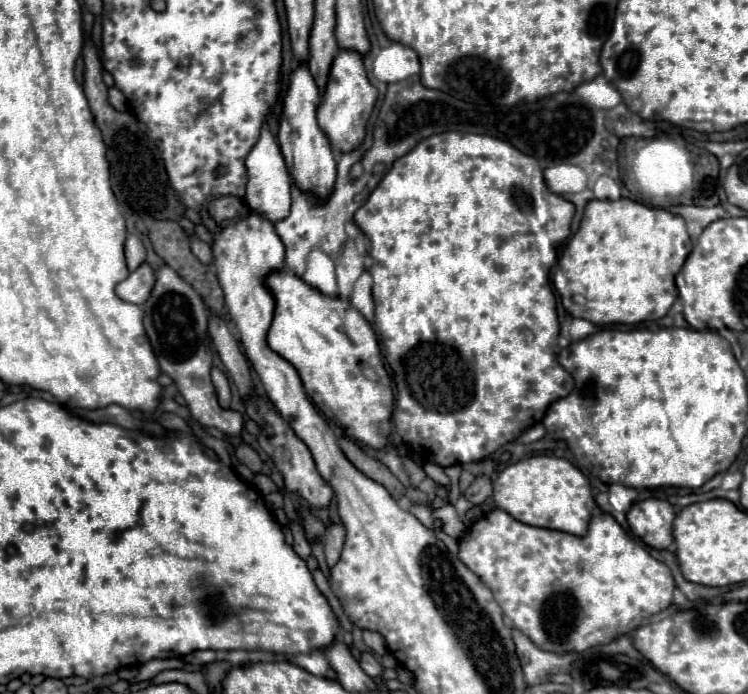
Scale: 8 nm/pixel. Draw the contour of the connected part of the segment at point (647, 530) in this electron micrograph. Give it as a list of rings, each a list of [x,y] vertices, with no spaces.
[[[661,499],[637,501],[627,513],[629,529],[653,549],[667,549],[673,543],[673,519],[673,505]]]

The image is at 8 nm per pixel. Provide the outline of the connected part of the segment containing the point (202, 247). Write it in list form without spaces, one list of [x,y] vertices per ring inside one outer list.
[[[189,235],[189,239],[191,239],[191,251],[193,251],[193,255],[197,259],[201,259],[201,263],[209,265],[211,263],[211,247],[205,241],[201,241],[199,237],[191,237]]]

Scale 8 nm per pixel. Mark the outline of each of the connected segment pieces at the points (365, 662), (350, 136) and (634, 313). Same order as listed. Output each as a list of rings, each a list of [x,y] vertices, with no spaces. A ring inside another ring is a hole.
[[[361,653],[361,657],[359,657],[359,665],[361,665],[361,669],[369,675],[369,677],[377,677],[377,675],[381,675],[381,665],[379,665],[379,661],[371,655],[371,653]]]
[[[339,49],[331,63],[329,81],[325,87],[325,93],[321,95],[321,103],[317,107],[317,121],[321,129],[327,133],[329,141],[339,151],[351,151],[357,147],[365,137],[365,125],[371,117],[373,105],[377,101],[377,89],[369,83],[363,59],[357,51]]]
[[[593,199],[585,207],[579,231],[569,239],[567,247],[558,258],[557,271],[552,282],[561,296],[571,296],[571,303],[563,303],[563,307],[573,317],[587,319],[595,325],[633,325],[649,319],[661,319],[667,315],[667,311],[677,299],[675,275],[683,267],[691,247],[693,245],[687,233],[687,223],[679,215],[673,215],[665,209],[647,207],[631,199]]]

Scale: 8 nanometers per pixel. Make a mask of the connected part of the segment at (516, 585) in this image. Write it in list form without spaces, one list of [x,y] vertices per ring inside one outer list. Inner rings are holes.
[[[493,509],[489,515],[481,517],[479,521],[475,521],[467,531],[465,535],[459,539],[459,559],[483,581],[485,587],[491,589],[495,601],[499,603],[499,607],[503,609],[505,617],[509,617],[515,627],[519,631],[523,631],[539,649],[545,649],[545,651],[585,651],[589,647],[595,647],[595,645],[603,645],[603,643],[609,643],[615,639],[617,633],[629,633],[633,629],[637,629],[641,623],[645,623],[649,617],[665,611],[671,603],[673,603],[673,591],[675,591],[675,581],[673,581],[673,575],[669,571],[669,567],[665,567],[663,563],[659,563],[657,559],[653,559],[609,513],[597,513],[591,517],[589,521],[589,531],[587,535],[583,537],[577,537],[577,535],[569,535],[569,533],[563,533],[563,531],[553,531],[553,529],[541,529],[541,527],[531,527],[531,525],[525,525],[517,519],[513,519],[507,511],[503,509]]]

